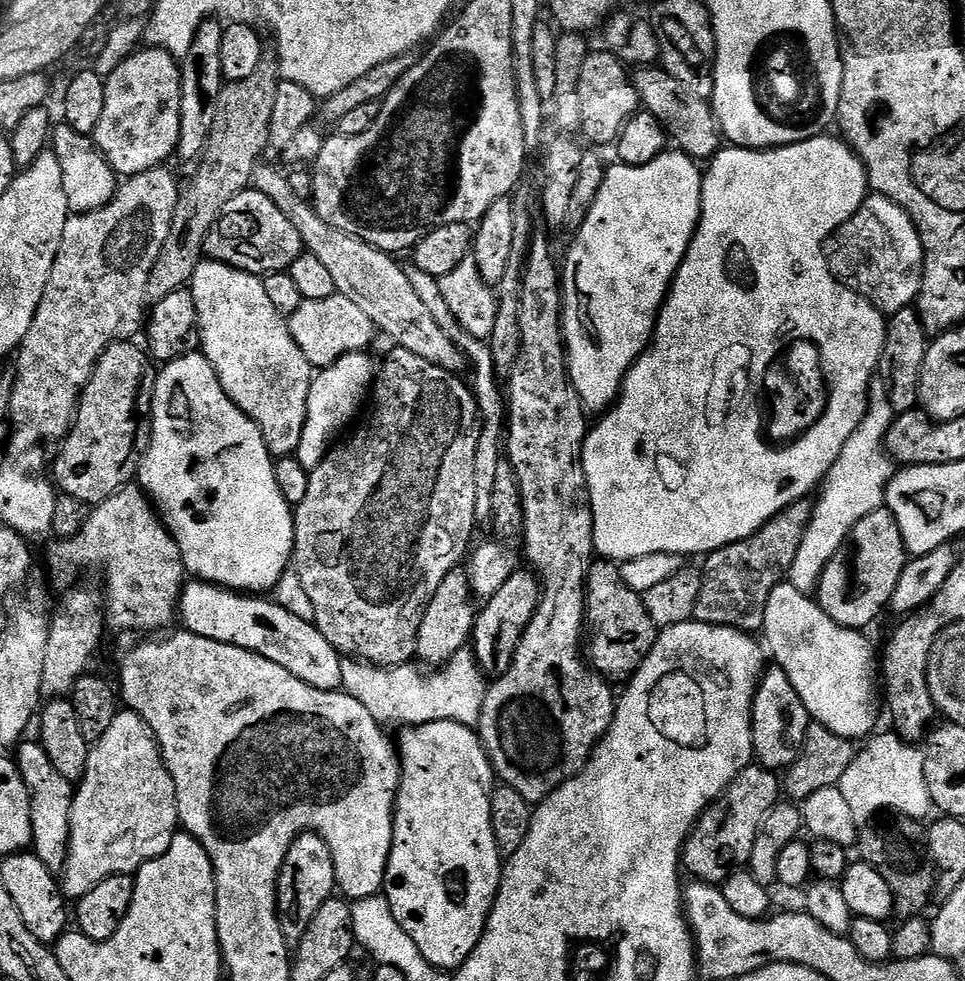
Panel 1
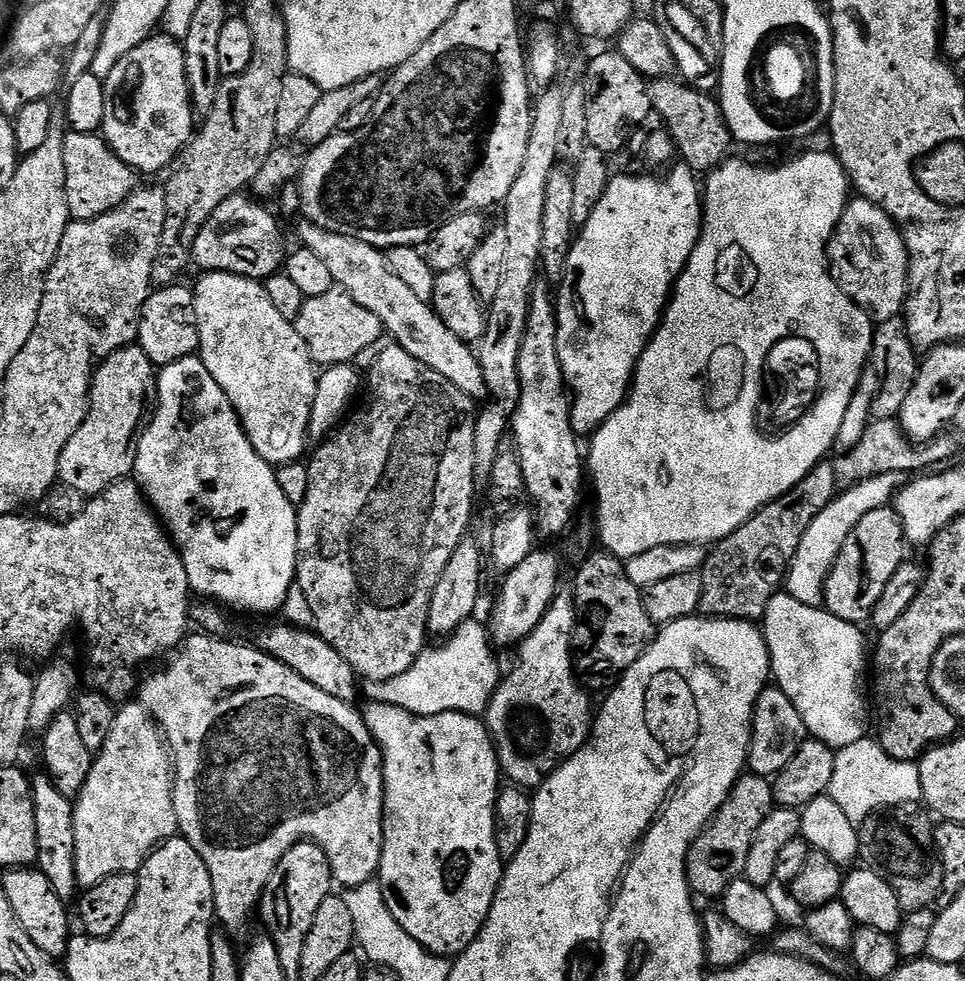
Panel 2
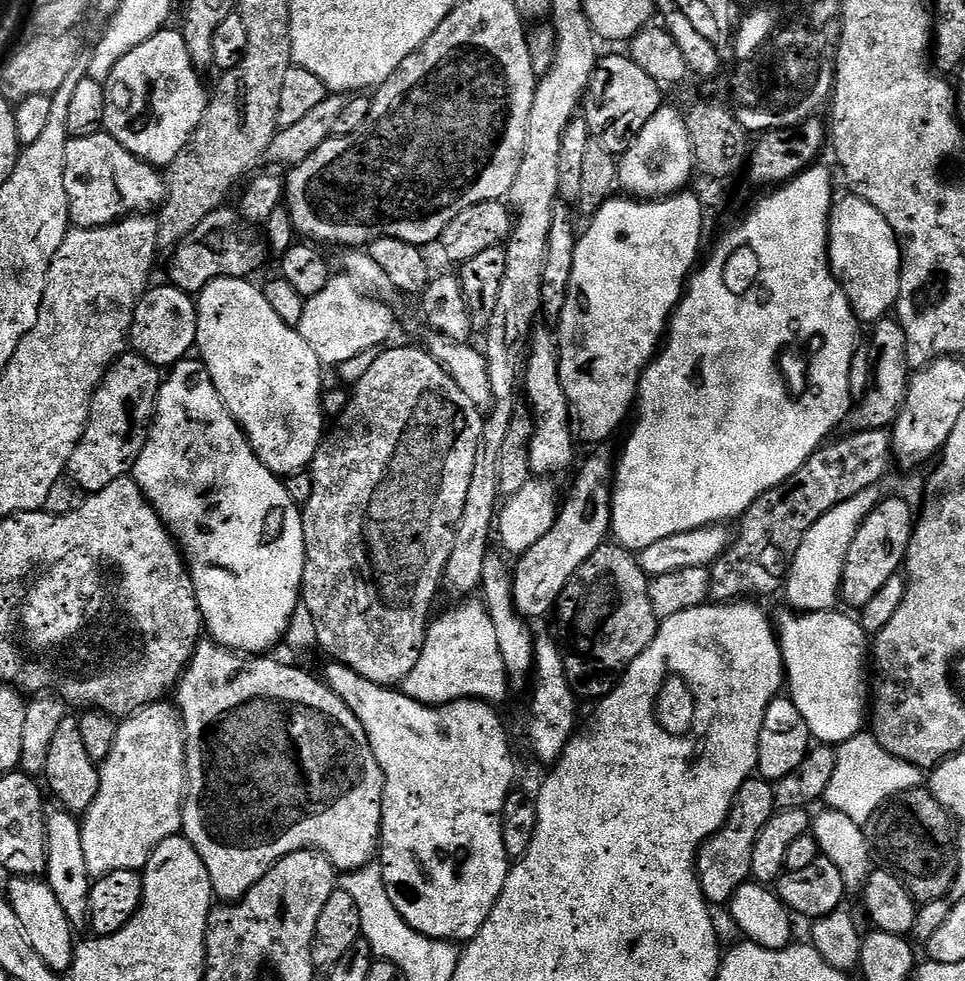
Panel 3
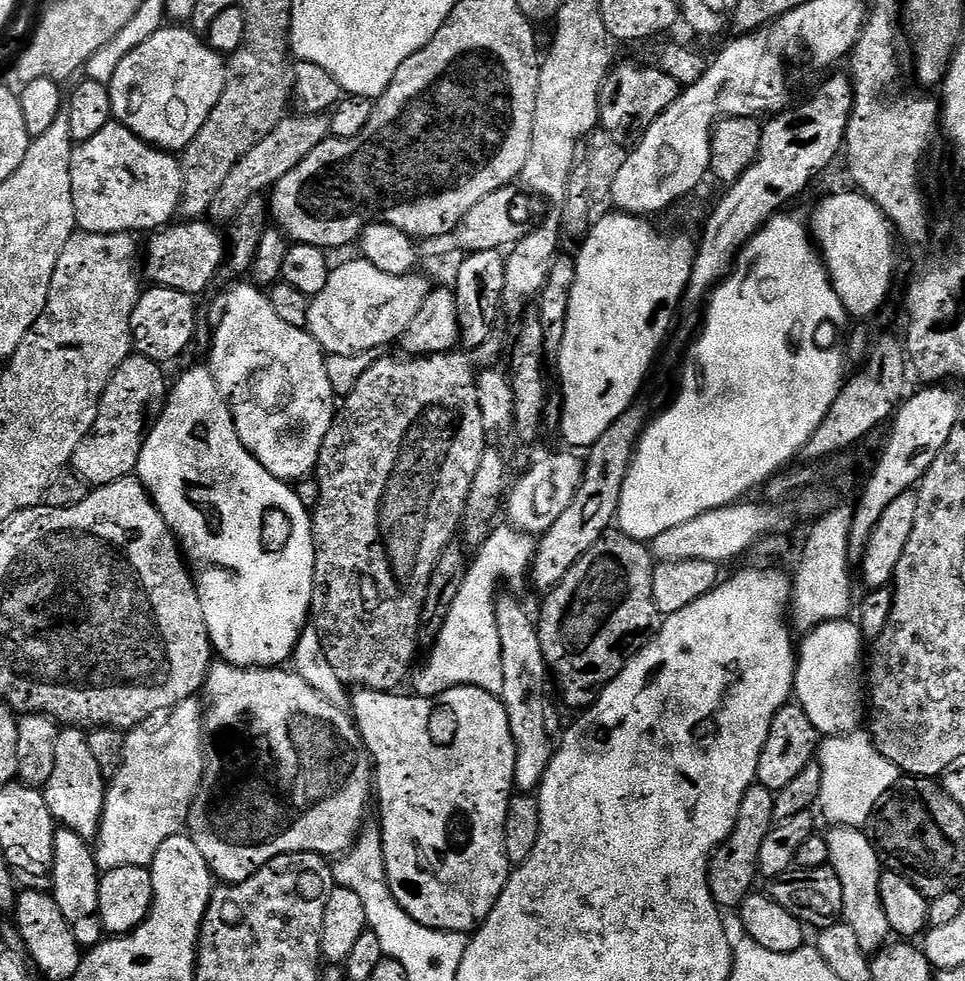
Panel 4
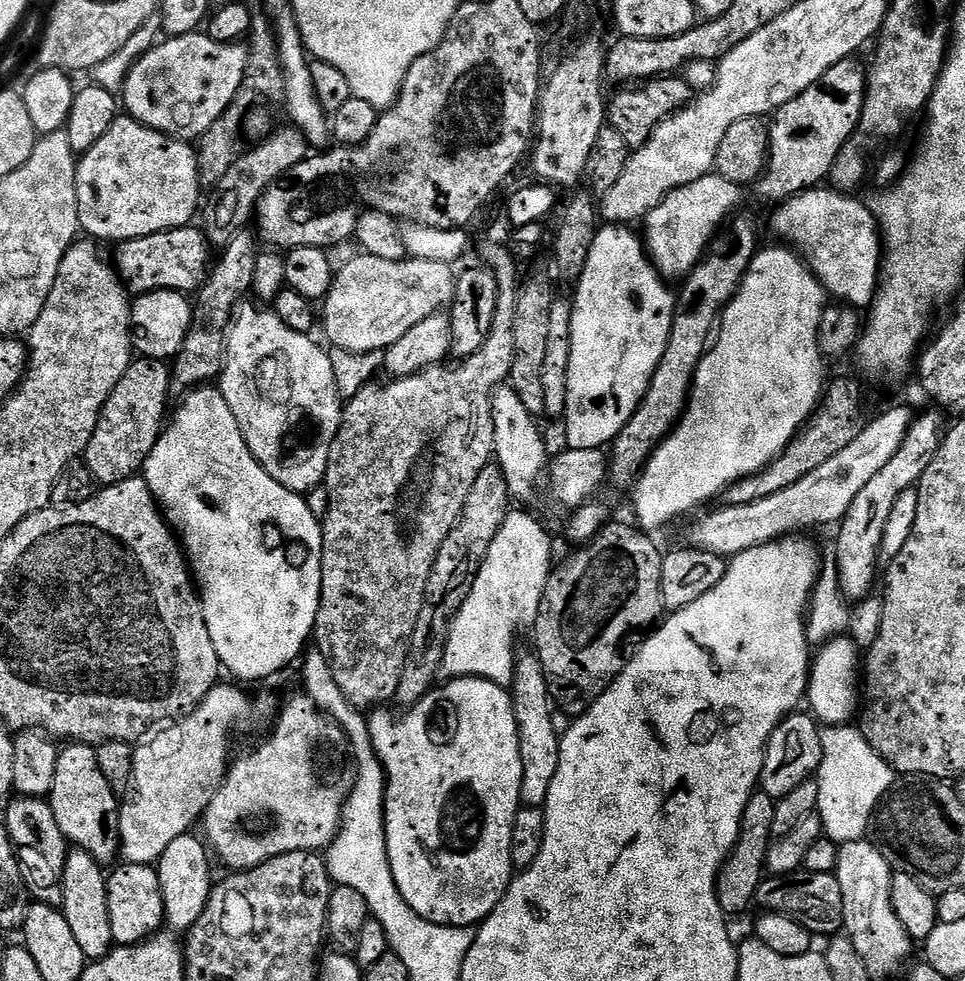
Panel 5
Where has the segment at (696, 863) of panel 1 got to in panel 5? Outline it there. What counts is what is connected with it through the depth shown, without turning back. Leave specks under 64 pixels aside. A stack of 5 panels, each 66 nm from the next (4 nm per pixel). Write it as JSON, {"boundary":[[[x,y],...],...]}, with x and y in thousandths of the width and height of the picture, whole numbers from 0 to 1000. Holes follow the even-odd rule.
{"boundary":[[[791,805],[780,807],[777,818],[773,818],[765,858],[759,863],[759,869],[746,885],[742,896],[742,914],[751,935],[767,934],[775,925],[780,925],[785,903],[794,896],[792,880],[796,874],[796,863],[800,861],[802,855],[800,839],[803,825],[804,817],[795,811]]]}

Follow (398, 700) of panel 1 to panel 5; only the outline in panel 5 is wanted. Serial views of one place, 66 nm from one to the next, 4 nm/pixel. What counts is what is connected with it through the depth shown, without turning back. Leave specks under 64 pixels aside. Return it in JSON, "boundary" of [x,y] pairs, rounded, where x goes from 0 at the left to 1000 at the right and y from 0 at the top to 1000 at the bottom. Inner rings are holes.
{"boundary":[[[527,521],[524,532],[520,532],[508,552],[508,561],[504,561],[504,569],[483,614],[479,614],[468,632],[459,688],[464,691],[494,689],[513,697],[530,698],[537,668],[535,643],[554,637],[573,578],[572,550],[567,540],[549,523]]]}

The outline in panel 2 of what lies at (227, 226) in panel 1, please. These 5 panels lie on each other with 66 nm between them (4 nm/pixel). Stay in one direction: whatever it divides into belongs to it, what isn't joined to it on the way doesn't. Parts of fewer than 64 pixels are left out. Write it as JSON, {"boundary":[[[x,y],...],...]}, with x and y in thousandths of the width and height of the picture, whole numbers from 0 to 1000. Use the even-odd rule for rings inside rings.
{"boundary":[[[257,198],[240,200],[208,230],[200,249],[198,268],[207,272],[208,278],[237,277],[244,281],[277,283],[286,280],[296,269],[294,236],[287,217],[273,212],[268,203]]]}

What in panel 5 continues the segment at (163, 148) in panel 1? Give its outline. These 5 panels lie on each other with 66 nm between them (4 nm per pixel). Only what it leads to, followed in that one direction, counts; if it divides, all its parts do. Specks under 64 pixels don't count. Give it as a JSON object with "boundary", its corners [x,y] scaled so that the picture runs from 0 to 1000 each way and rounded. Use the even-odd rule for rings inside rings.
{"boundary":[[[211,31],[174,37],[138,63],[126,93],[127,113],[153,130],[202,144],[245,103],[256,66],[256,44],[231,45]]]}

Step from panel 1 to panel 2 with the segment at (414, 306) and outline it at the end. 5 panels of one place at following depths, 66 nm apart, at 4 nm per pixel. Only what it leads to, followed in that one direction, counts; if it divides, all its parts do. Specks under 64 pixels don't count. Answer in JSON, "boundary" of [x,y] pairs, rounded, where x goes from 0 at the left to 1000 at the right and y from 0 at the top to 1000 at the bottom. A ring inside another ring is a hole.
{"boundary":[[[313,224],[309,227],[309,239],[314,252],[322,254],[330,263],[334,264],[342,274],[345,288],[350,291],[355,297],[364,300],[373,312],[383,316],[395,328],[395,333],[409,346],[409,352],[423,361],[429,362],[435,369],[441,370],[448,377],[465,386],[475,397],[483,401],[484,404],[492,408],[499,408],[505,405],[503,398],[503,386],[499,383],[498,371],[492,356],[475,345],[464,332],[458,328],[455,321],[446,308],[434,305],[426,294],[418,288],[417,284],[408,279],[402,270],[401,262],[395,254],[388,253],[373,244],[363,243],[362,240],[346,239],[345,235],[335,234],[325,227]]]}

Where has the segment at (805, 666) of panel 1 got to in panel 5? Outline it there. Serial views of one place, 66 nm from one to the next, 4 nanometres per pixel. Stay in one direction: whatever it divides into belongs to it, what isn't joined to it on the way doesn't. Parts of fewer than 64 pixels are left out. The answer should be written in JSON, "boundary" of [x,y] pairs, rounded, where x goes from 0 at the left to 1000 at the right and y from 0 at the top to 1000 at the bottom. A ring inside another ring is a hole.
{"boundary":[[[878,647],[868,648],[864,652],[858,653],[845,666],[844,672],[839,677],[837,687],[837,704],[835,706],[835,718],[838,718],[840,729],[845,731],[851,739],[854,740],[875,740],[880,737],[879,734],[888,729],[889,715],[893,709],[893,665],[887,660],[882,650]]]}

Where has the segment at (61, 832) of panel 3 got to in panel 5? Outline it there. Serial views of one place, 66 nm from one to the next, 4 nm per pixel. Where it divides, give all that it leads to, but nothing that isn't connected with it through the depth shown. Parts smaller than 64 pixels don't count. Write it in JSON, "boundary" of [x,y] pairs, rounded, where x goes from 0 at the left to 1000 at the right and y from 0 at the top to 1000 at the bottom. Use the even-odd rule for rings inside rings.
{"boundary":[[[76,863],[68,875],[66,888],[66,919],[64,929],[73,949],[81,959],[88,980],[98,981],[115,972],[120,957],[114,948],[114,919],[110,919],[112,894],[109,886],[89,866]]]}

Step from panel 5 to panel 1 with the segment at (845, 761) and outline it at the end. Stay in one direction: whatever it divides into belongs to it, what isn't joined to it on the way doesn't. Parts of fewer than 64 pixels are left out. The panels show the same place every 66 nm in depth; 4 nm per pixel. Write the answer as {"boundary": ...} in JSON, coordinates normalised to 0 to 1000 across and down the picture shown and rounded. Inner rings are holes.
{"boundary":[[[927,748],[912,749],[905,749],[894,759],[896,762],[888,766],[877,789],[873,789],[868,800],[873,813],[877,813],[889,842],[901,839],[907,828],[916,828],[919,824],[925,824],[928,827],[925,829],[934,833],[956,837],[958,831],[968,824],[960,801],[956,766],[948,757],[934,754]]]}

